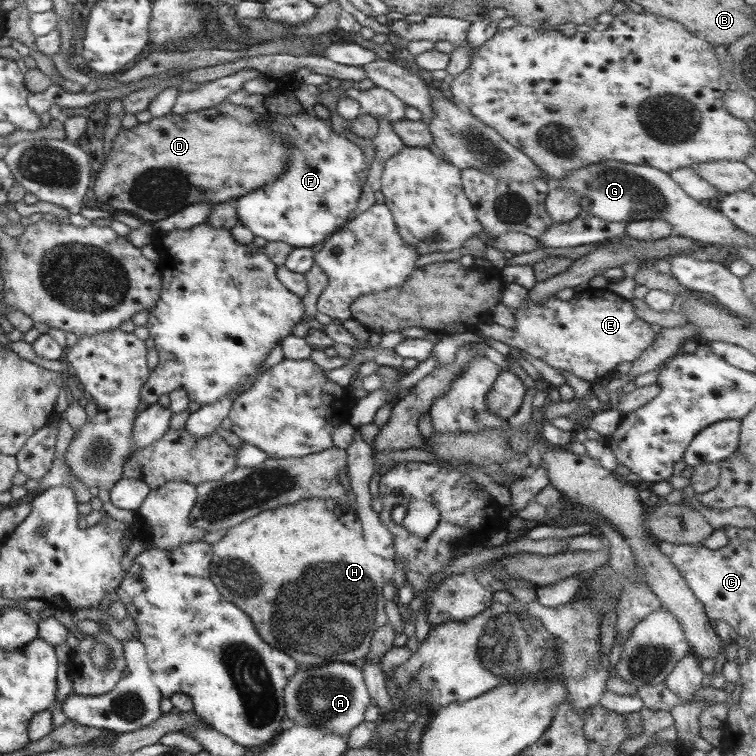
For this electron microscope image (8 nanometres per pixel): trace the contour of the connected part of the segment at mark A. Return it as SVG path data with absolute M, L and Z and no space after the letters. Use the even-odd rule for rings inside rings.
M311 664L295 671L283 688L283 711L293 724L314 726L331 731L335 735L347 736L353 727L361 724L363 712L370 703L359 664Z

